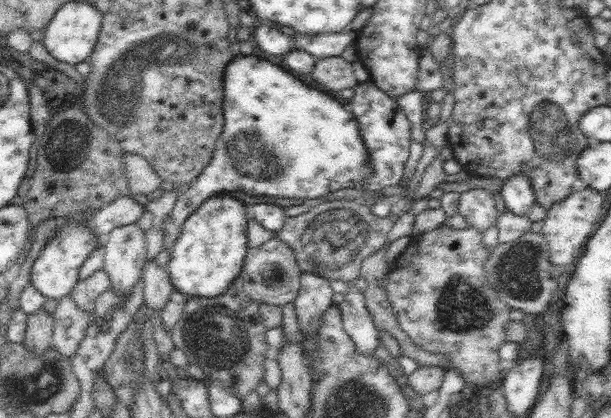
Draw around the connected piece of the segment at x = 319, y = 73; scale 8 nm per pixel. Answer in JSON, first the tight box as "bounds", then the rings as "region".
{"bounds":[311,56,358,92],"region":[[[342,56],[318,58],[311,72],[318,85],[326,85],[332,91],[341,92],[347,88],[356,88],[358,81],[352,63]]]}

